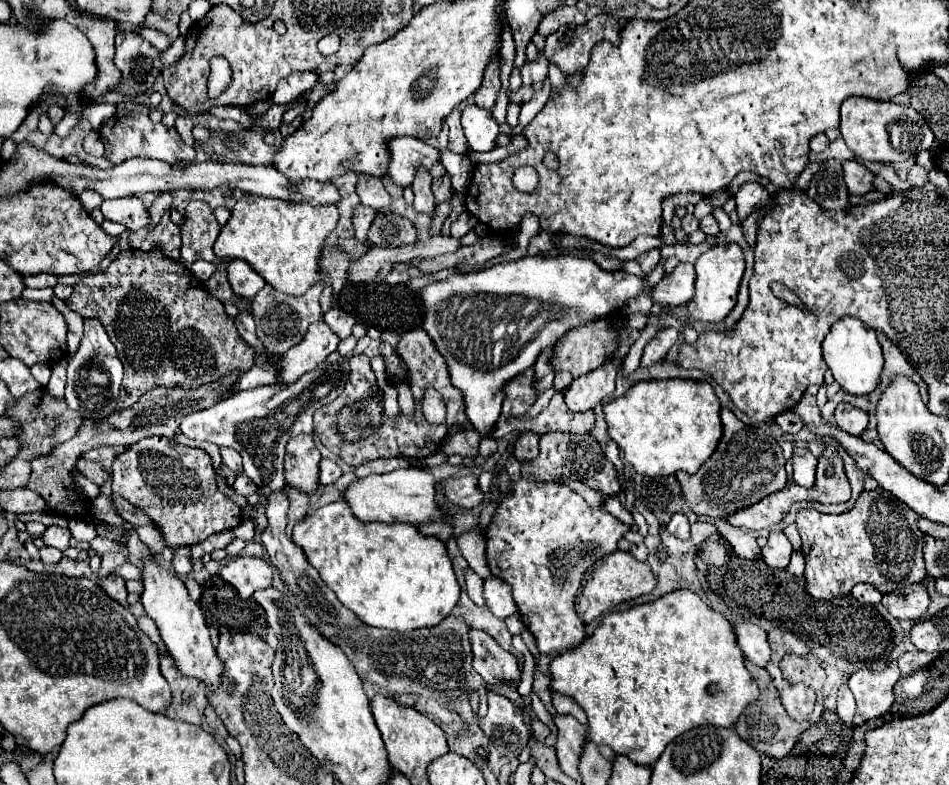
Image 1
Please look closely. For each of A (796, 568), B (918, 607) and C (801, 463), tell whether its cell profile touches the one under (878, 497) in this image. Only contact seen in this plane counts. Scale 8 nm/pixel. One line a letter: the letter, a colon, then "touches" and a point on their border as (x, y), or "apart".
A: touches (804, 561)
B: touches (903, 587)
C: apart

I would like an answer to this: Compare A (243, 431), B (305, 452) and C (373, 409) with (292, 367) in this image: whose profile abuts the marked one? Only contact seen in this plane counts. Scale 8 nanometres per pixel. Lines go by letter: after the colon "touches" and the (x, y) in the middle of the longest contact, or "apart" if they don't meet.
A: touches (308, 371)
B: apart
C: apart

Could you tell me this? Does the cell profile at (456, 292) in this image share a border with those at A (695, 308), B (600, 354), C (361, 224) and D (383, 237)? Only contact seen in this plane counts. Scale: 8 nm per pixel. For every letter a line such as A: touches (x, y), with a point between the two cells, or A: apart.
A: touches (693, 292)
B: touches (578, 327)
C: apart
D: apart

